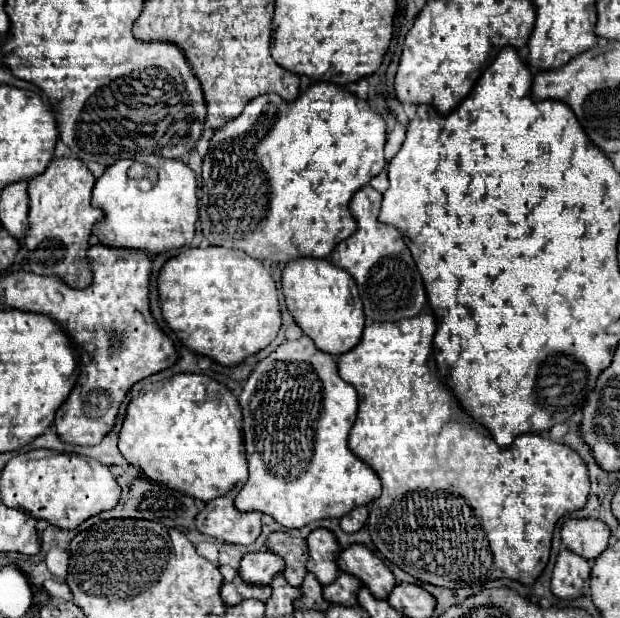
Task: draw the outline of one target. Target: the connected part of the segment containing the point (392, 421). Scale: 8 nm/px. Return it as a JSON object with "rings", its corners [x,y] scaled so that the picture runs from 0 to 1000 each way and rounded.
{"rings":[[[690,505],[677,508],[674,515],[658,515],[655,521],[603,521],[587,531],[587,540],[584,540],[584,550],[577,553],[577,560],[568,563],[565,570],[552,573],[545,583],[548,612],[555,618],[568,621],[577,634],[577,644],[581,644],[577,676],[565,696],[565,706],[561,706],[561,725],[577,741],[584,741],[584,748],[590,748],[610,767],[610,773],[616,780],[616,803],[600,812],[597,838],[594,838],[594,858],[597,858],[600,877],[619,896],[619,903],[626,909],[648,919],[652,926],[658,926],[671,939],[690,942],[690,945],[700,945],[710,951],[752,951],[752,948],[781,945],[787,939],[806,939],[806,935],[823,935],[823,939],[835,939],[848,948],[858,948],[865,942],[865,935],[871,932],[871,926],[884,913],[887,877],[890,877],[890,861],[894,861],[897,845],[906,835],[942,822],[942,816],[945,816],[945,803],[952,793],[945,751],[916,722],[900,718],[900,715],[887,712],[884,706],[871,706],[871,702],[842,702],[829,712],[829,718],[823,725],[803,725],[803,718],[797,715],[790,699],[784,693],[777,693],[777,686],[771,686],[758,673],[752,673],[752,667],[745,663],[745,657],[739,654],[732,638],[706,615],[706,602],[700,592],[703,586],[697,579],[700,537],[703,537],[703,518]]]}

